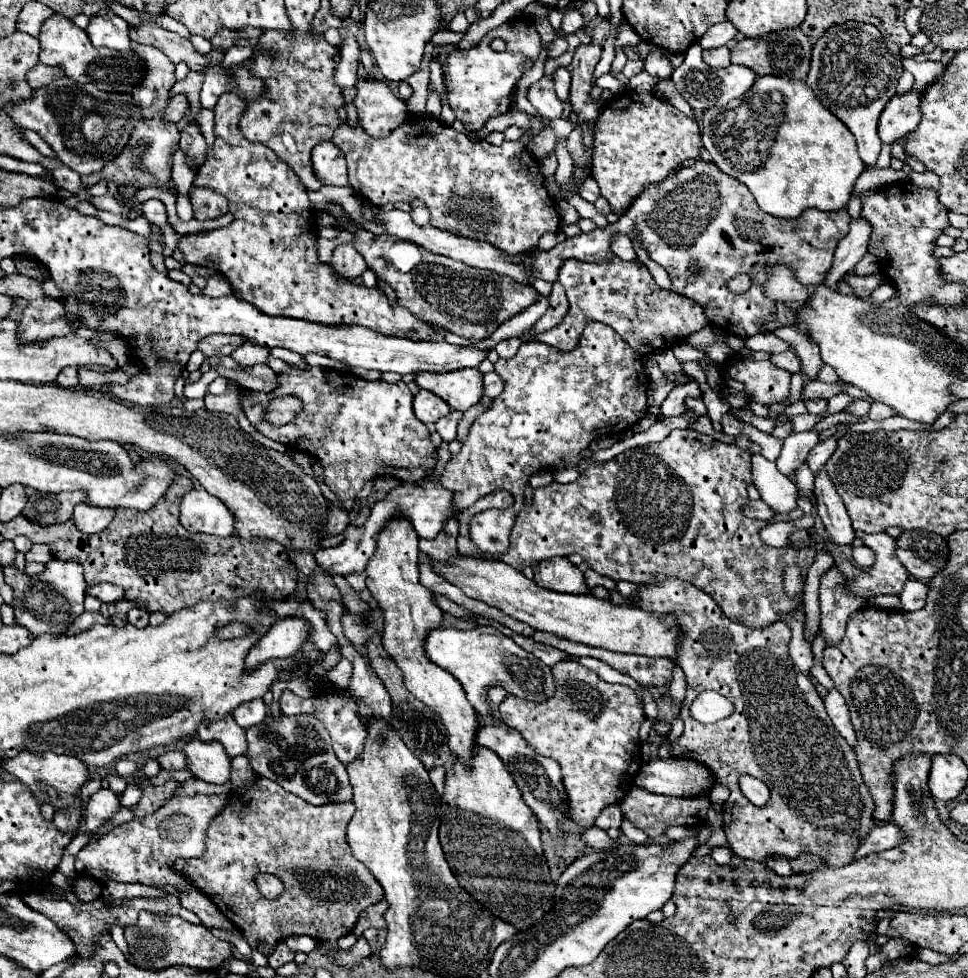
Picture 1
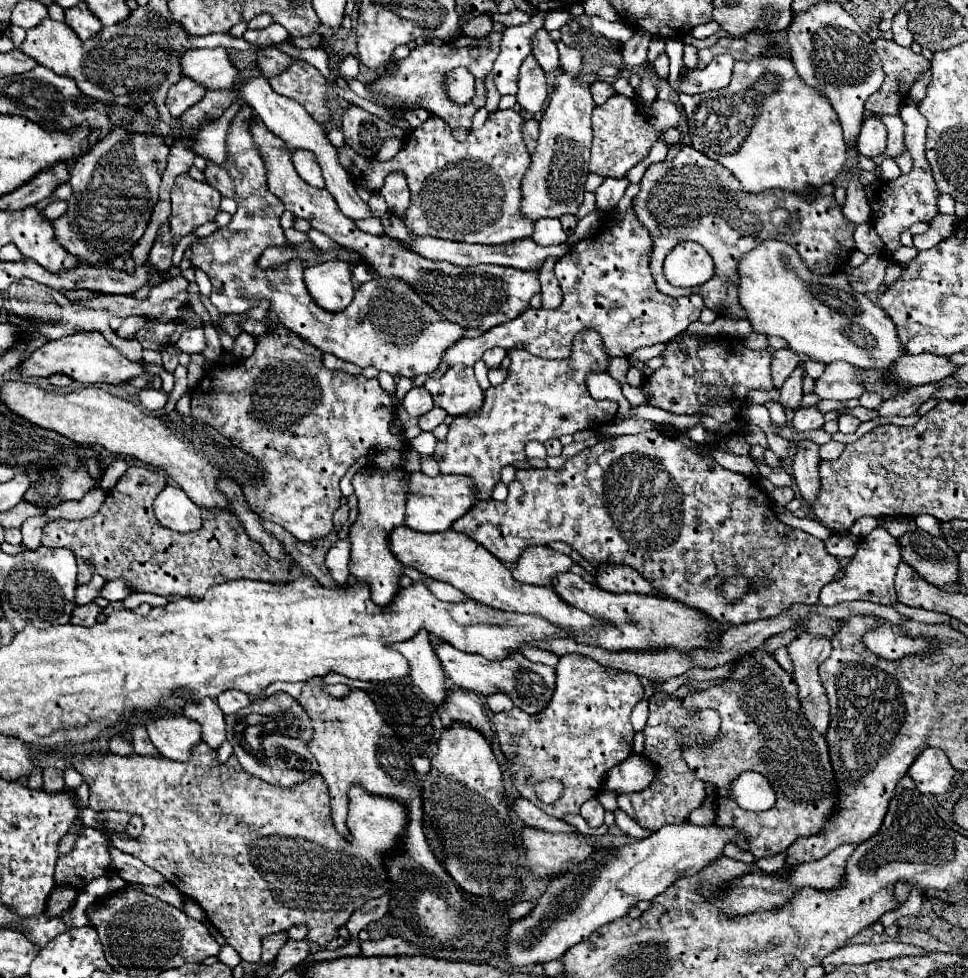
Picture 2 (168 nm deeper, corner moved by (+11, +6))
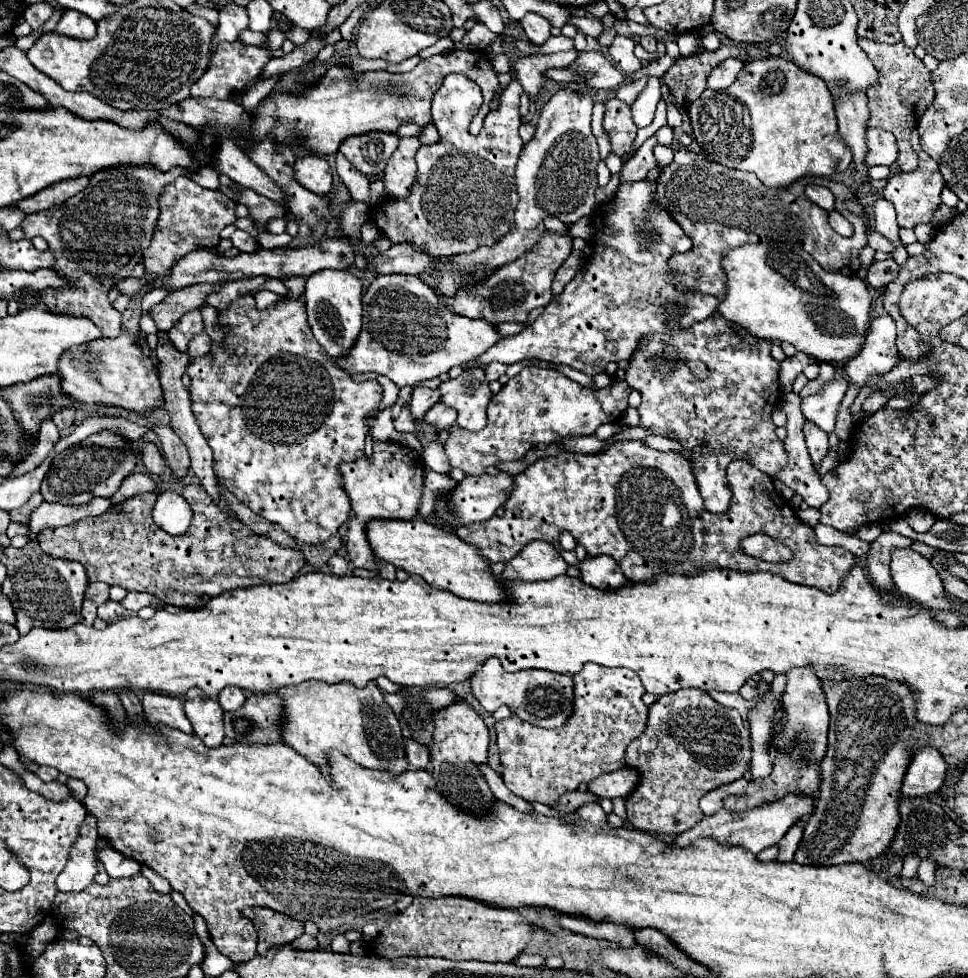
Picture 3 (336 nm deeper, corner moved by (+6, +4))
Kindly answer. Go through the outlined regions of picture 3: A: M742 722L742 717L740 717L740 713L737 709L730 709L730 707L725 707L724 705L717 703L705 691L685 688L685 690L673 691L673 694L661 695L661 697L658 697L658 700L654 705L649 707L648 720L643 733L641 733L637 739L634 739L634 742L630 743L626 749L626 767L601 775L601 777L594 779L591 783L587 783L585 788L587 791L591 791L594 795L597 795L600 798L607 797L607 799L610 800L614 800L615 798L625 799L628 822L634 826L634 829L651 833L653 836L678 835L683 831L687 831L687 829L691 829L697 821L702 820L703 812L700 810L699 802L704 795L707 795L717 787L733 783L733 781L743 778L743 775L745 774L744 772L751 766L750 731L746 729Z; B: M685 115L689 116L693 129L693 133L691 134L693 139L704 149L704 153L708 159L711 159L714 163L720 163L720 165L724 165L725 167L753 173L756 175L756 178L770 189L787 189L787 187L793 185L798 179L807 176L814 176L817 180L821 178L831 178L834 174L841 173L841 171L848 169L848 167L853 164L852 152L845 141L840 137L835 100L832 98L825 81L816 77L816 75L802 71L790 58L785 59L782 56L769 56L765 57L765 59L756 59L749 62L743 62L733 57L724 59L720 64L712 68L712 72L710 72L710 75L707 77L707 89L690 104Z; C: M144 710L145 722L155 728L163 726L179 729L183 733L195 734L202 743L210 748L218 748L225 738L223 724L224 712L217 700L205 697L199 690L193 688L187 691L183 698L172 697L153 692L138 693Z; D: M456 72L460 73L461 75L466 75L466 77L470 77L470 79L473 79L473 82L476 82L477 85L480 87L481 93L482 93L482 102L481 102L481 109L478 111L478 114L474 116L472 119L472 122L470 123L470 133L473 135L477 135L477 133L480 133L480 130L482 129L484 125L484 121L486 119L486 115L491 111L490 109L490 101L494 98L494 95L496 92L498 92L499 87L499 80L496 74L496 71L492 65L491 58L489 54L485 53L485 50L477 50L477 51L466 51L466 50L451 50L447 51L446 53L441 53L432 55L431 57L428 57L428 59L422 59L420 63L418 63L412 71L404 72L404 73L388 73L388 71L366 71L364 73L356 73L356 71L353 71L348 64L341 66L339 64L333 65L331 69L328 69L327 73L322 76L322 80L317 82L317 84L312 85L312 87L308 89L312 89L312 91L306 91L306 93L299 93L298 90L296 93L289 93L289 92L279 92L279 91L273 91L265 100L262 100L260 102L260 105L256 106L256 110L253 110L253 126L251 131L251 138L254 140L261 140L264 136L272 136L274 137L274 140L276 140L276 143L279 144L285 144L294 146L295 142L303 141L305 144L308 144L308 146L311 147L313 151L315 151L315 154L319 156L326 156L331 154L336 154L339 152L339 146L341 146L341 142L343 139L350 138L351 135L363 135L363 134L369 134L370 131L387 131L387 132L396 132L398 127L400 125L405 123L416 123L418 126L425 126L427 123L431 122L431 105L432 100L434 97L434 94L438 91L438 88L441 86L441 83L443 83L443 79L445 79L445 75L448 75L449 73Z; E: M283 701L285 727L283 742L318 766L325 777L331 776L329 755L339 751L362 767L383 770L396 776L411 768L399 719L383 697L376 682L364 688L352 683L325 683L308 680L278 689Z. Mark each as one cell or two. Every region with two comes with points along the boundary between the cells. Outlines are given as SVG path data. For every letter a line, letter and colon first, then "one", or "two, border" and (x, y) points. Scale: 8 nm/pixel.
A: two, border (626, 766), (631, 766), (639, 774), (639, 780), (635, 789), (625, 799)
B: two, border (745, 62), (733, 81), (724, 89), (707, 89)
C: two, border (182, 699), (185, 717), (189, 721), (194, 733)
D: one
E: one

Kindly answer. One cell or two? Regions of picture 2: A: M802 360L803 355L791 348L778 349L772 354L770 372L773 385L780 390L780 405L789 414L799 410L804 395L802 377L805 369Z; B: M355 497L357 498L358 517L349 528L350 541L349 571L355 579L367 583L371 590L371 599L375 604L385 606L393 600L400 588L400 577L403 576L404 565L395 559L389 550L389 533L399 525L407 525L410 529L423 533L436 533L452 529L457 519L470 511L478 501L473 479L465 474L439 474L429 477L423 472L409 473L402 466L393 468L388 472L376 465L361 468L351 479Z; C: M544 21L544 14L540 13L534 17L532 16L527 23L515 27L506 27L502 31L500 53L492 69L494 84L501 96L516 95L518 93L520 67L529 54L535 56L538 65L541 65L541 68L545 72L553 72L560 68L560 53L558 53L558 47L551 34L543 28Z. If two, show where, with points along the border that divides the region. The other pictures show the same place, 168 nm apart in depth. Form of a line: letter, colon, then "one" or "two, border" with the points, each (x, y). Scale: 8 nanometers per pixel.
A: two, border (801, 364), (784, 381), (780, 389)
B: two, border (410, 473), (405, 481), (407, 491), (405, 493), (404, 523)
C: two, border (542, 28), (539, 28), (530, 37), (532, 53)

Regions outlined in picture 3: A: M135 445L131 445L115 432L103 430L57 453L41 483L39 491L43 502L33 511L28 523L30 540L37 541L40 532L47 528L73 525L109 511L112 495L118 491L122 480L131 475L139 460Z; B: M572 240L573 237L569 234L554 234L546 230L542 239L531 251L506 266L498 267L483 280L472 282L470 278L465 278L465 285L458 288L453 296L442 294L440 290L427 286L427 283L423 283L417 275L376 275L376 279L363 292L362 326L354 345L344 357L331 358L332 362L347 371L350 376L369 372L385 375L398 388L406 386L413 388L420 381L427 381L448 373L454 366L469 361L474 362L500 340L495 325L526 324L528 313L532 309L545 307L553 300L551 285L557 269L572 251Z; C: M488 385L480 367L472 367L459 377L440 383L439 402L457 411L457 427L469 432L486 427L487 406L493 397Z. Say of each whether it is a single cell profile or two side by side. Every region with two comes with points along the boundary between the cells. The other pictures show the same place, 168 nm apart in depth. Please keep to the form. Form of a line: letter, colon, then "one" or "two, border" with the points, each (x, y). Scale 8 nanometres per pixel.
A: two, border (110, 498), (94, 496), (88, 502), (76, 505), (43, 501)
B: two, border (434, 289), (433, 292), (437, 298), (449, 310), (470, 318), (482, 318), (494, 325)
C: one

